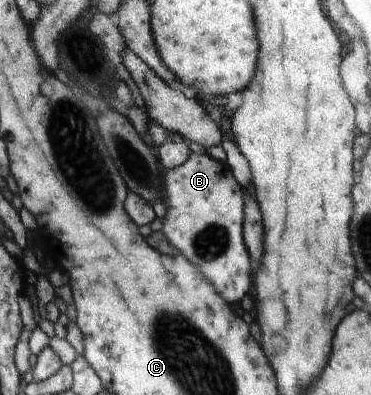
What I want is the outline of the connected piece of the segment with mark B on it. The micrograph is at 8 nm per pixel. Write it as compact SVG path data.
M206 152L190 153L190 158L166 171L167 207L162 222L166 240L182 253L204 276L216 292L230 304L240 302L250 290L250 254L242 236L242 188L230 172L226 161L214 160Z

